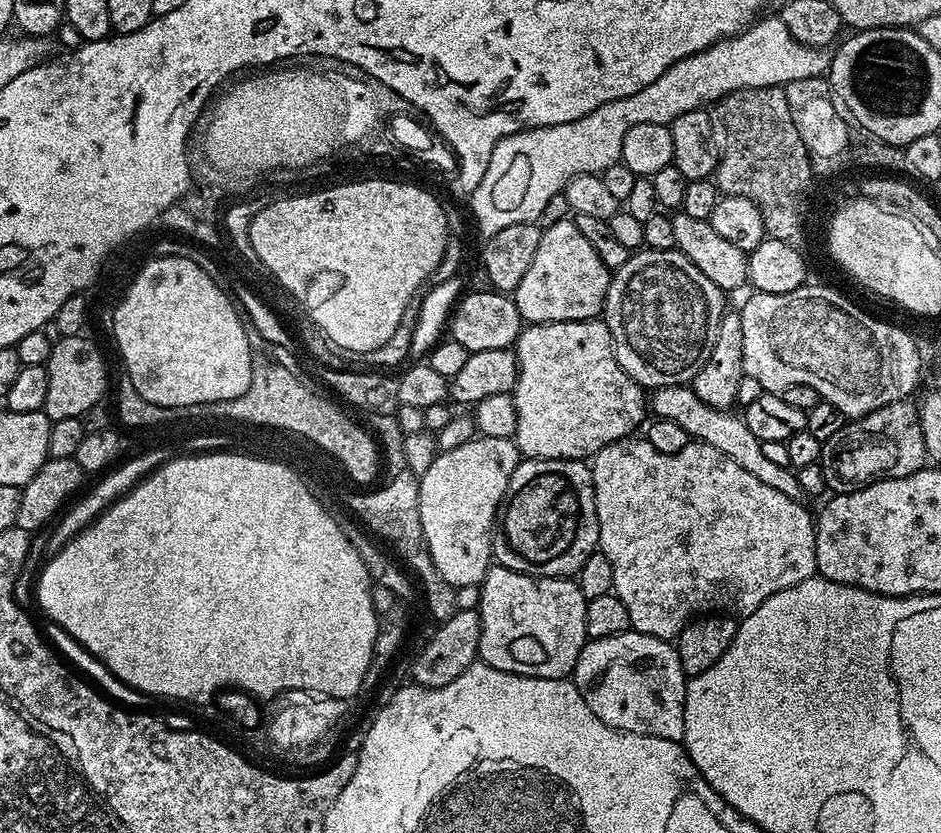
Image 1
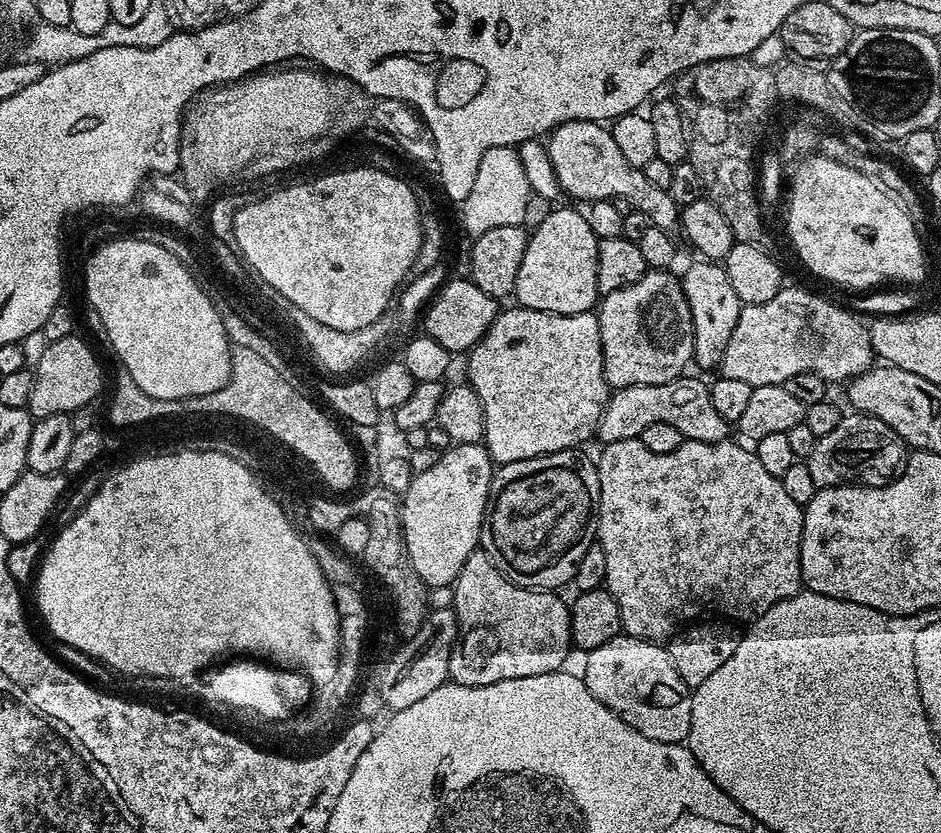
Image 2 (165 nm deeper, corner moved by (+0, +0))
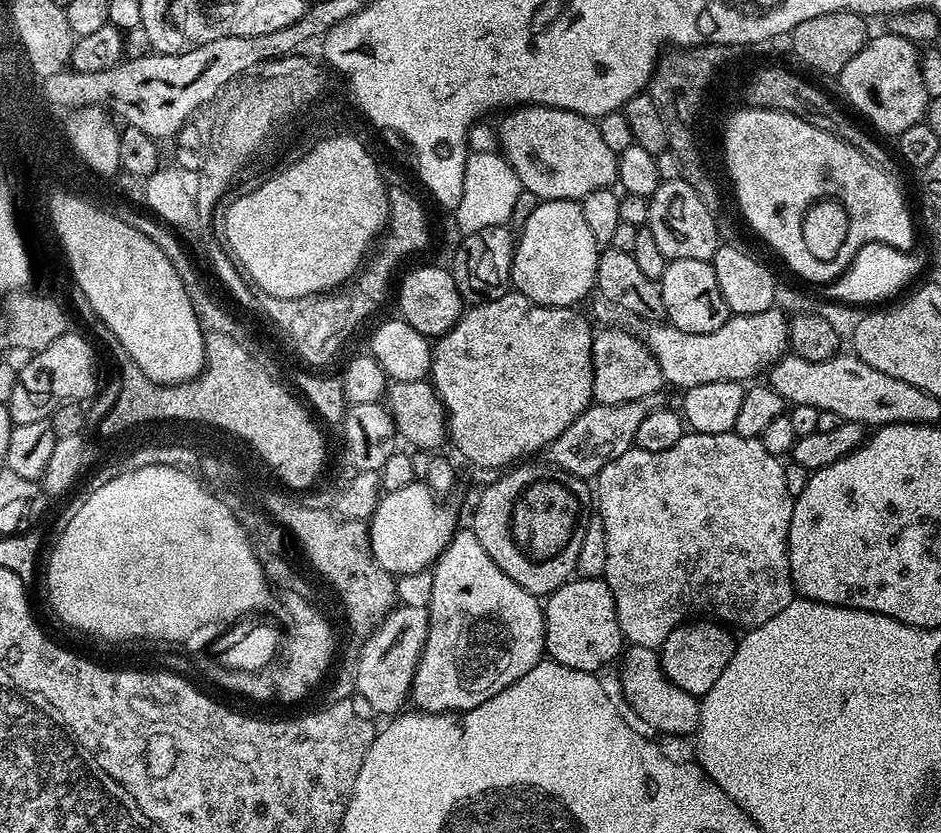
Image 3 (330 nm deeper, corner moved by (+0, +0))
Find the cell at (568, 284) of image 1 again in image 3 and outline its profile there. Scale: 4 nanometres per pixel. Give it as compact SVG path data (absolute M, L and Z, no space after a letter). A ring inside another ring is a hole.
M545 200L537 203L534 214L530 214L530 219L519 229L516 240L516 253L512 259L512 279L511 287L520 292L533 304L541 304L543 308L570 308L579 305L579 300L584 300L588 295L593 295L596 286L596 275L598 274L598 258L600 257L602 246L594 238L594 233L590 231L590 225L586 223L586 218L582 214L579 203L575 200Z

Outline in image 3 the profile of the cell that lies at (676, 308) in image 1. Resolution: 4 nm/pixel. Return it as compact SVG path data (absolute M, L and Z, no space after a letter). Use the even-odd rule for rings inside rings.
M604 328L592 337L592 398L597 404L641 400L647 396L656 396L659 388L665 387L664 375L662 370L658 370L654 354L650 354L639 336L628 332L623 332L620 328Z

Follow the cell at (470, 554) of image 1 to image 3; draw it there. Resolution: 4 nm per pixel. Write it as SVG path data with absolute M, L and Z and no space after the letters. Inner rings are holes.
M413 482L410 486L402 486L402 490L384 492L381 495L380 504L368 524L368 540L372 544L372 557L376 559L378 566L382 566L382 570L397 578L427 572L444 553L452 536L458 531L458 524L455 514L446 505L439 504L436 496L437 493L424 482Z

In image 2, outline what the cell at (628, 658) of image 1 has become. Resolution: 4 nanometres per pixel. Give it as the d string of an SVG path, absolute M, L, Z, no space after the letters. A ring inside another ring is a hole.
M621 634L583 658L582 679L590 694L594 694L602 706L614 710L622 722L634 726L638 734L654 738L654 742L684 744L687 741L692 725L692 693L678 670L674 670L674 662L663 643Z

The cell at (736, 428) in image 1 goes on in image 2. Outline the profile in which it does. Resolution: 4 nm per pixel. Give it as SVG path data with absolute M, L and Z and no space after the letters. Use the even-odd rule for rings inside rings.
M681 374L670 382L661 384L639 384L617 388L608 397L604 413L594 433L601 445L614 442L626 442L639 438L642 430L653 422L666 422L675 426L684 435L685 440L697 440L707 444L723 444L729 439L730 426L726 418L721 418L714 410L710 399L710 387L696 376Z

